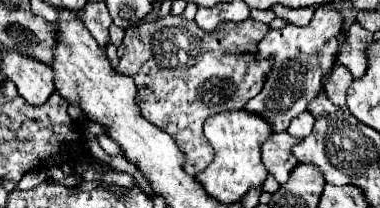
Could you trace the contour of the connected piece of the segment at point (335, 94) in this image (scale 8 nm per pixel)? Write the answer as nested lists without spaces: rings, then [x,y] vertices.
[[[337,62],[337,66],[333,64],[333,68],[331,68],[329,76],[327,76],[327,82],[325,82],[325,88],[323,90],[325,90],[327,98],[335,106],[343,106],[345,104],[345,92],[349,88],[351,80],[353,80],[353,76],[351,76],[351,72],[345,66],[341,66],[339,62]]]

